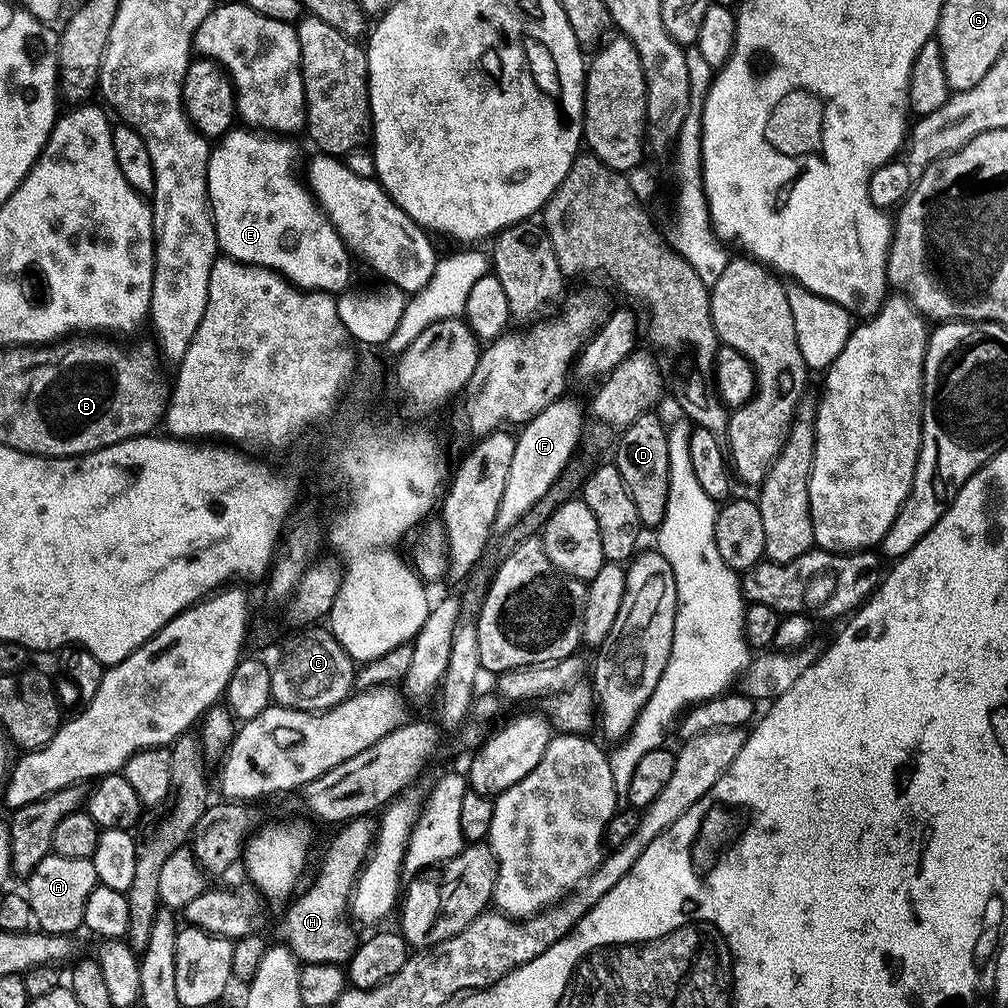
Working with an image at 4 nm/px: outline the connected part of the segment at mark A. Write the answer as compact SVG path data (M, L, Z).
M55 854L42 858L42 862L38 862L38 866L34 866L34 870L26 878L26 895L35 927L55 936L75 933L75 928L83 929L86 898L90 898L90 890L94 890L97 883L96 871L91 860L62 858Z

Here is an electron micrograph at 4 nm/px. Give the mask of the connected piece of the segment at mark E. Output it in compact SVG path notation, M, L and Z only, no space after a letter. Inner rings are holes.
M236 126L231 132L227 132L225 136L215 141L214 147L208 153L208 203L212 210L212 221L216 227L216 247L227 259L237 260L243 264L257 264L260 268L269 268L270 271L277 272L297 288L304 289L305 292L339 294L349 287L348 279L352 276L351 262L353 261L350 259L344 239L336 233L336 227L329 222L328 215L316 203L316 198L309 192L307 183L303 179L295 180L292 177L292 171L296 168L296 148L288 140L291 139L280 134L257 134L247 127Z

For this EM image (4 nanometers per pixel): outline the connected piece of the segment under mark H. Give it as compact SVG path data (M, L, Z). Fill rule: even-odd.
M368 818L349 820L343 825L337 831L340 833L329 844L324 854L324 861L320 864L320 873L317 874L312 885L291 901L293 904L289 906L288 913L280 924L280 936L284 939L281 941L283 947L290 949L296 959L304 964L344 966L354 954L358 936L352 933L353 925L350 923L352 886L360 877L364 861L372 851L376 829L377 825Z

